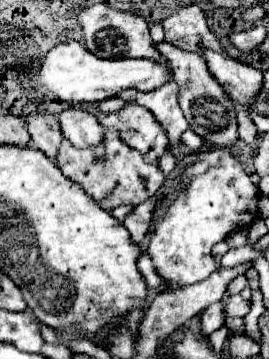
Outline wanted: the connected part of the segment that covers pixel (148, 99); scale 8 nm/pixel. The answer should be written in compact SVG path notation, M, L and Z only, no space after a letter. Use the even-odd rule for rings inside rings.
M170 80L166 86L160 86L152 92L138 92L138 90L124 90L120 98L134 100L140 106L146 106L156 122L164 128L168 140L170 140L170 152L174 156L180 156L180 136L190 128L180 106L178 106L178 84Z

